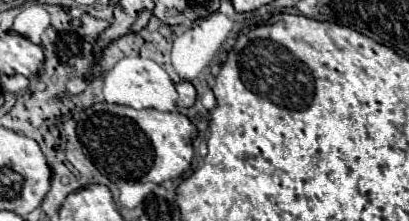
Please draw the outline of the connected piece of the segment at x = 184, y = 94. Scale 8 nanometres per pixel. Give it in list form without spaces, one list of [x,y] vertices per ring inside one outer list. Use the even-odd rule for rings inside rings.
[[[186,80],[178,82],[176,92],[178,92],[178,104],[180,106],[192,106],[196,102],[196,90],[190,82],[186,82]]]

